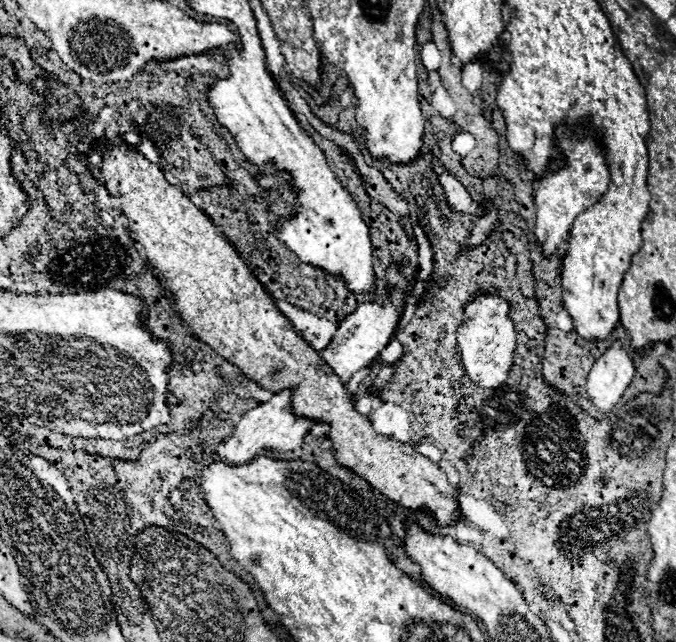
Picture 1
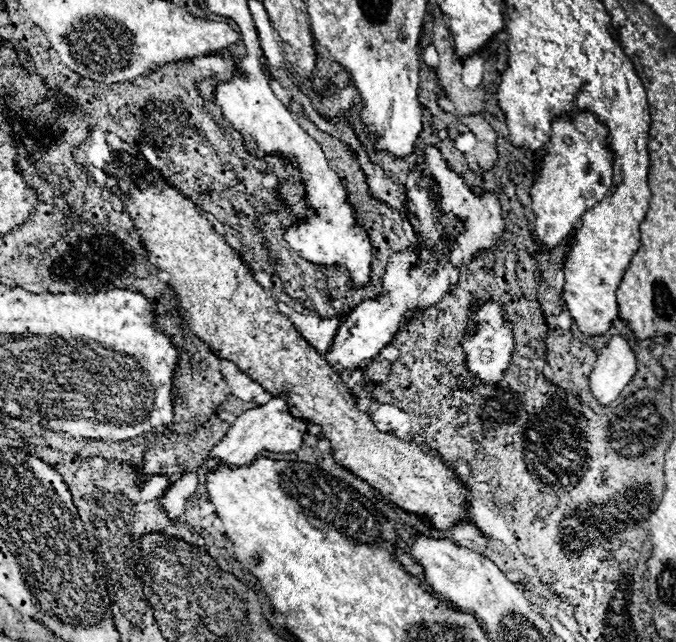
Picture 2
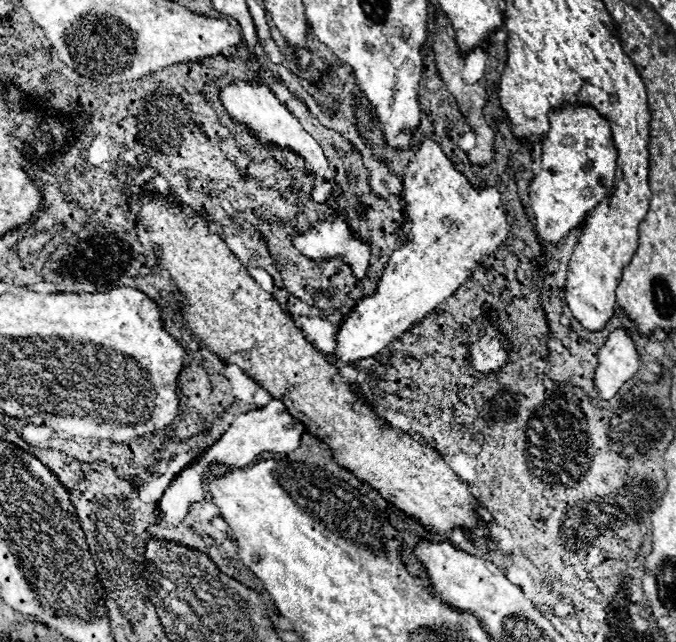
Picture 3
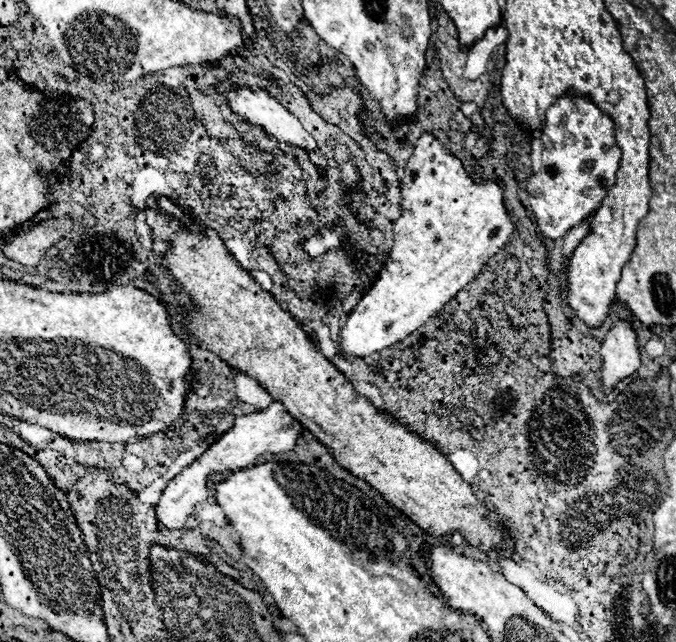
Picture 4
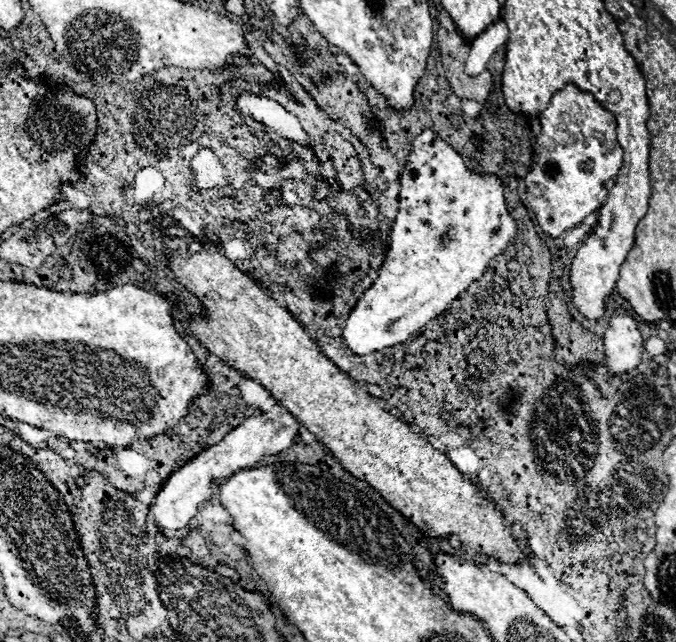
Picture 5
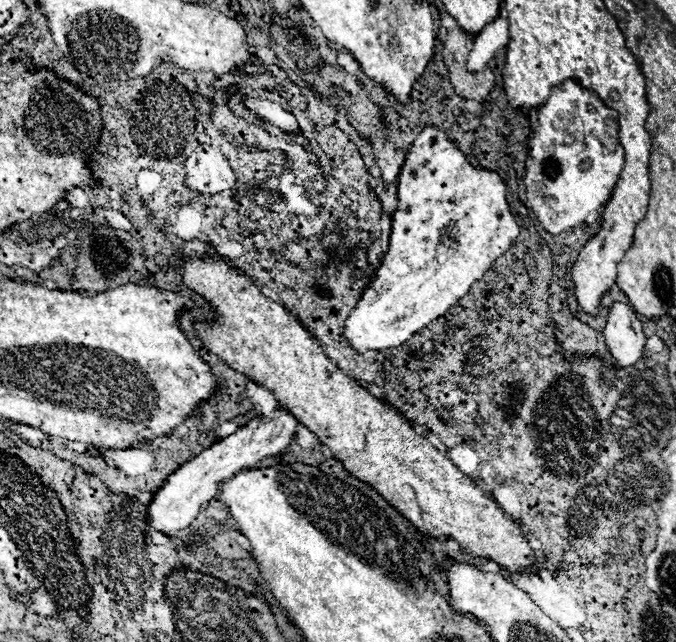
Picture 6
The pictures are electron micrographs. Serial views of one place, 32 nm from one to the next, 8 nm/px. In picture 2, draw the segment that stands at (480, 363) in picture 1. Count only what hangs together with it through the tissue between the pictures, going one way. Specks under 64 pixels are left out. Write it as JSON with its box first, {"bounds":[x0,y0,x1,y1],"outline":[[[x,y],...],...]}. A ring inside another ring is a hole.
{"bounds":[460,300,514,384],"outline":[[[486,300],[480,306],[470,306],[468,330],[460,338],[460,346],[466,354],[468,372],[484,384],[498,384],[504,378],[504,370],[510,366],[514,336],[510,322],[504,320],[504,306],[498,300]]]}

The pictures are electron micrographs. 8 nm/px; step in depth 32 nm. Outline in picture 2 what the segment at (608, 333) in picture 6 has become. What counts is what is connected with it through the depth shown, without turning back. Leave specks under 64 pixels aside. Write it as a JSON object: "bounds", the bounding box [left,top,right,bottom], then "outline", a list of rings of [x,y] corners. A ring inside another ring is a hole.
{"bounds":[590,336,636,408],"outline":[[[612,336],[590,372],[590,394],[608,408],[636,374],[636,358],[626,338]]]}

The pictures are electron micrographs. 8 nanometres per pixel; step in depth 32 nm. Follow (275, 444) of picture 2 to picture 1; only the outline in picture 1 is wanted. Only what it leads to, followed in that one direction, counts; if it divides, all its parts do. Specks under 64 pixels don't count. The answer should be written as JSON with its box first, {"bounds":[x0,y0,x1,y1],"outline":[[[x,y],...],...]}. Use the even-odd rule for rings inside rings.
{"bounds":[216,388,316,464],"outline":[[[286,388],[278,394],[274,394],[268,402],[248,410],[240,418],[232,438],[216,448],[216,454],[226,462],[244,464],[244,462],[250,462],[262,448],[272,448],[272,450],[282,450],[282,452],[296,450],[296,448],[302,446],[304,434],[308,434],[314,424],[316,424],[316,420],[294,414],[294,410],[292,410],[292,390]]]}

